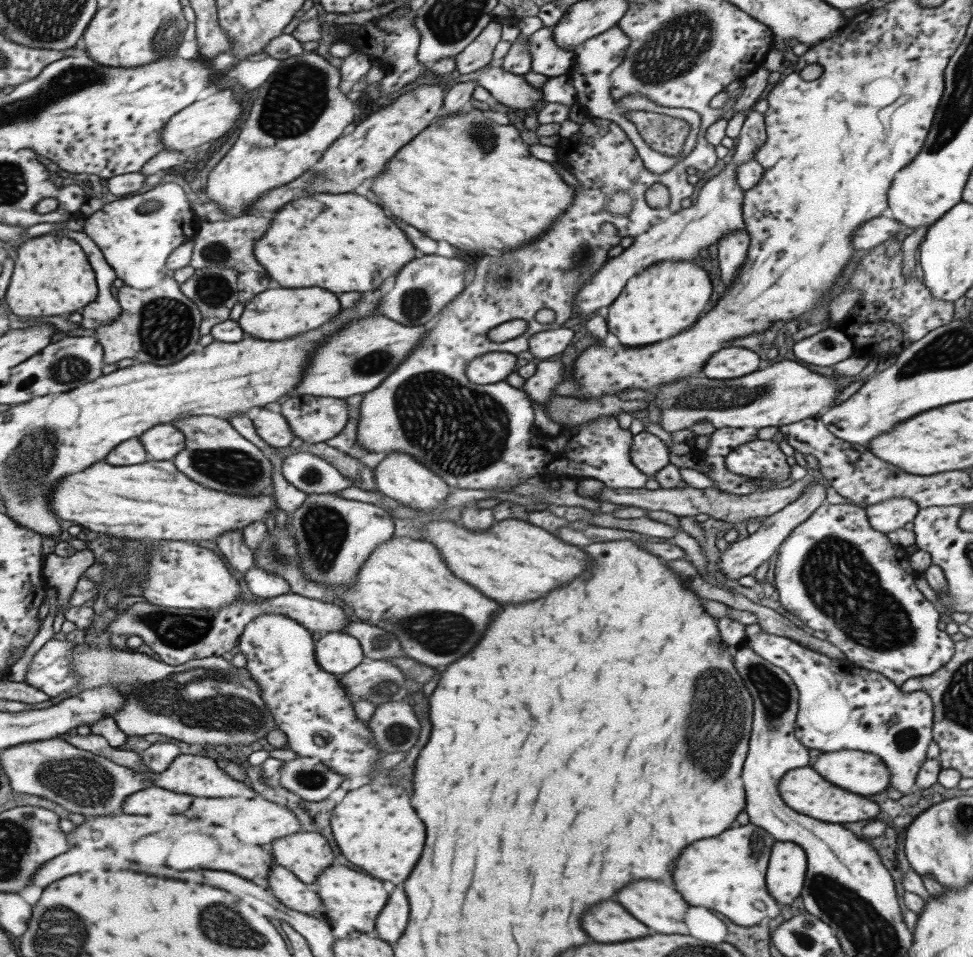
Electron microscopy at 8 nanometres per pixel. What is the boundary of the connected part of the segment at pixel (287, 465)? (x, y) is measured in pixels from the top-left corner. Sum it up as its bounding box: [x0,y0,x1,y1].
[281,452,354,494]

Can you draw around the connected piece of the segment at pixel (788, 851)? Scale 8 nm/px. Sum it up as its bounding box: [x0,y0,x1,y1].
[764,842,806,905]

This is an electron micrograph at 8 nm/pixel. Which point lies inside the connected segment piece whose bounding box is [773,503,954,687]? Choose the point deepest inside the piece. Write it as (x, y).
(834, 572)

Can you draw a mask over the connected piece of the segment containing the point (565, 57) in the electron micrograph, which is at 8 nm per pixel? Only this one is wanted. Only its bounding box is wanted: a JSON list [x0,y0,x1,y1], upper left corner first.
[526,27,575,76]

